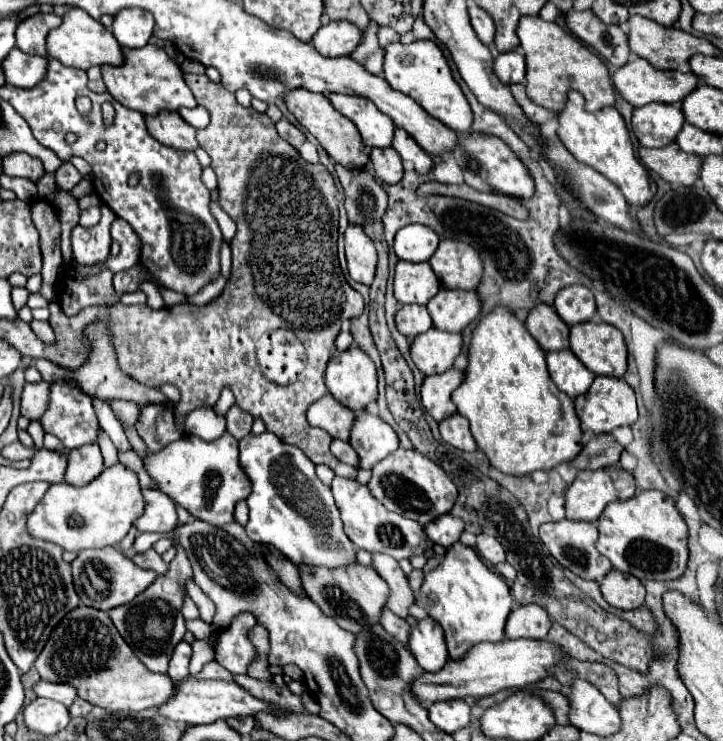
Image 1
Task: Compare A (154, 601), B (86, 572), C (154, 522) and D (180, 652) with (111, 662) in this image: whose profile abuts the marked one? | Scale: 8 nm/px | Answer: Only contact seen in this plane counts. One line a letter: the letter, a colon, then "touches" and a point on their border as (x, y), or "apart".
A: touches (130, 646)
B: touches (94, 607)
C: apart
D: touches (171, 677)

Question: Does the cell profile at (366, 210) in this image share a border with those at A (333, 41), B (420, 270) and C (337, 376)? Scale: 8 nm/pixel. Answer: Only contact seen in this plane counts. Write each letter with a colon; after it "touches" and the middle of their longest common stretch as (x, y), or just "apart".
A: apart
B: apart
C: apart

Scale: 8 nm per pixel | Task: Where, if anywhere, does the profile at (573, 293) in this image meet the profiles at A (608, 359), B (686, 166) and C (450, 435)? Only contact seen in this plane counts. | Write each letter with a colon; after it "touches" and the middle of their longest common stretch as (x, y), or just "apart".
A: touches (583, 321)
B: apart
C: apart

